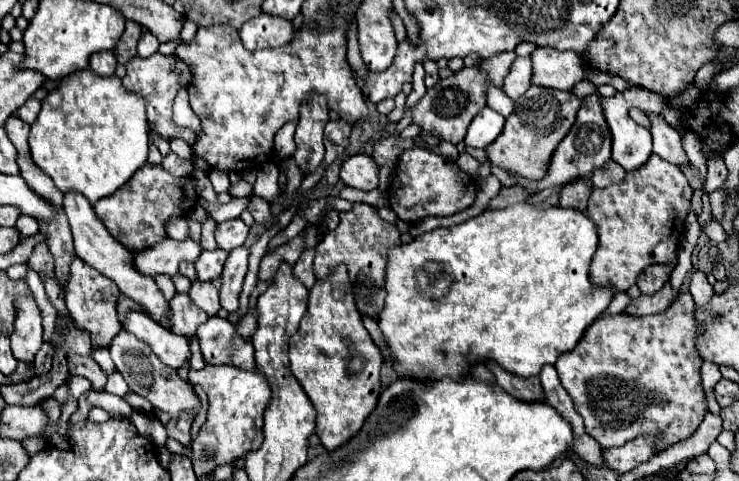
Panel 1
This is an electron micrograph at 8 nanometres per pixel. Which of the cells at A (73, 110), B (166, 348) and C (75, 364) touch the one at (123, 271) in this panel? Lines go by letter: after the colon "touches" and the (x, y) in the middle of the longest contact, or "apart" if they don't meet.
A: touches (80, 193)
B: touches (153, 319)
C: apart

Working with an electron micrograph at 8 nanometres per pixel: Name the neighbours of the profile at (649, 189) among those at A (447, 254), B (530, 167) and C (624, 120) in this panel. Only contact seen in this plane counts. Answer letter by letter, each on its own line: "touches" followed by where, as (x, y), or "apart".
A: touches (593, 255)
B: apart
C: touches (640, 166)

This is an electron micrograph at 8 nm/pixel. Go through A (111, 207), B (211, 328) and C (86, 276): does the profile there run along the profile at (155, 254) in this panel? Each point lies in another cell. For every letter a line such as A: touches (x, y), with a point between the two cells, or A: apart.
A: touches (149, 247)
B: apart
C: apart

